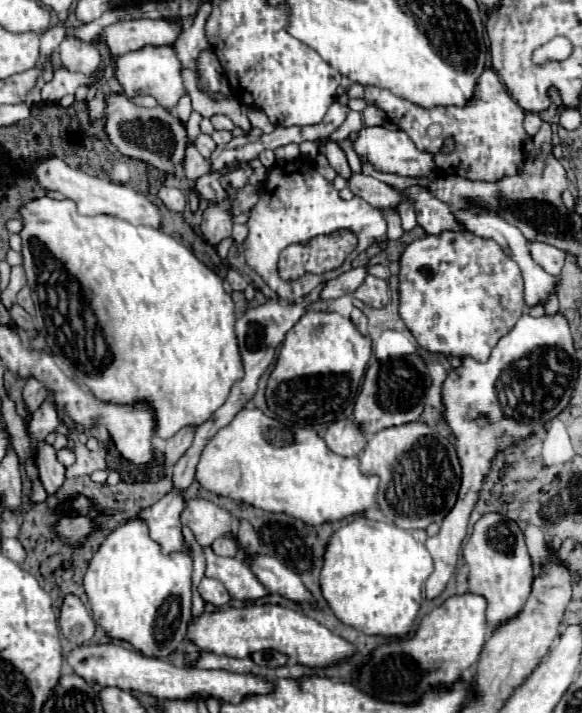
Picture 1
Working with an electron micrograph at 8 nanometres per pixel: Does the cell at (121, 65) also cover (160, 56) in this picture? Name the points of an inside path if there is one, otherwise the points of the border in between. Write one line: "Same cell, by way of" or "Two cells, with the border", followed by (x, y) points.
Same cell, by way of (140, 60)

